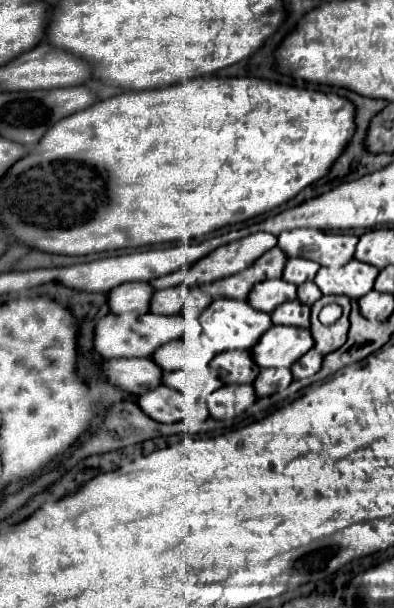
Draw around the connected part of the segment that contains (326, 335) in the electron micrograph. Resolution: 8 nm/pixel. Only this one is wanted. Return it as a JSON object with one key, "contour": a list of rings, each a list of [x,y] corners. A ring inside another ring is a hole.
{"contour":[[[329,295],[329,297],[321,297],[315,305],[311,305],[311,337],[315,337],[315,349],[319,349],[319,353],[331,353],[335,349],[339,349],[345,341],[347,341],[347,331],[349,331],[349,309],[351,309],[351,299],[343,297],[343,295]],[[325,303],[337,303],[343,307],[343,315],[339,317],[337,323],[333,325],[323,325],[317,315],[319,309]]]}

